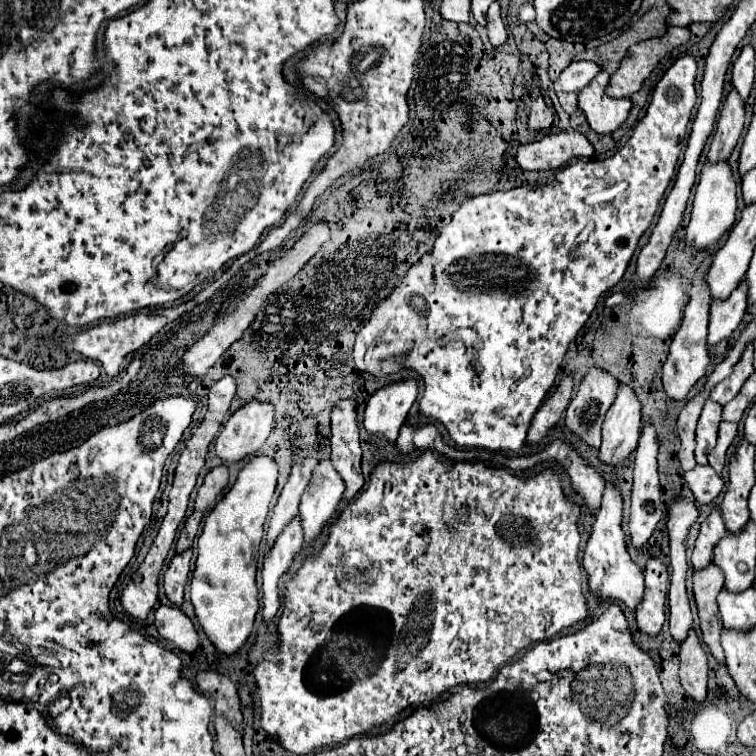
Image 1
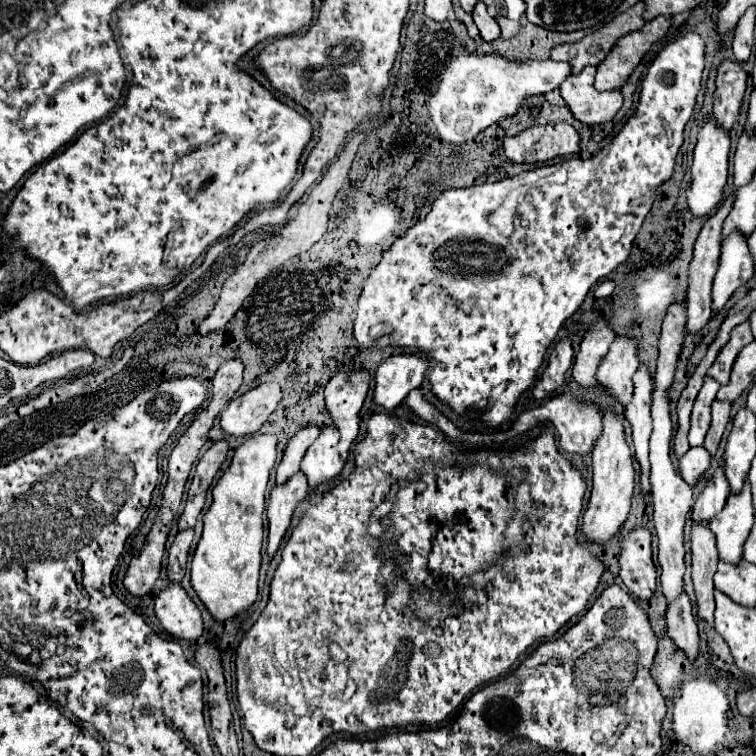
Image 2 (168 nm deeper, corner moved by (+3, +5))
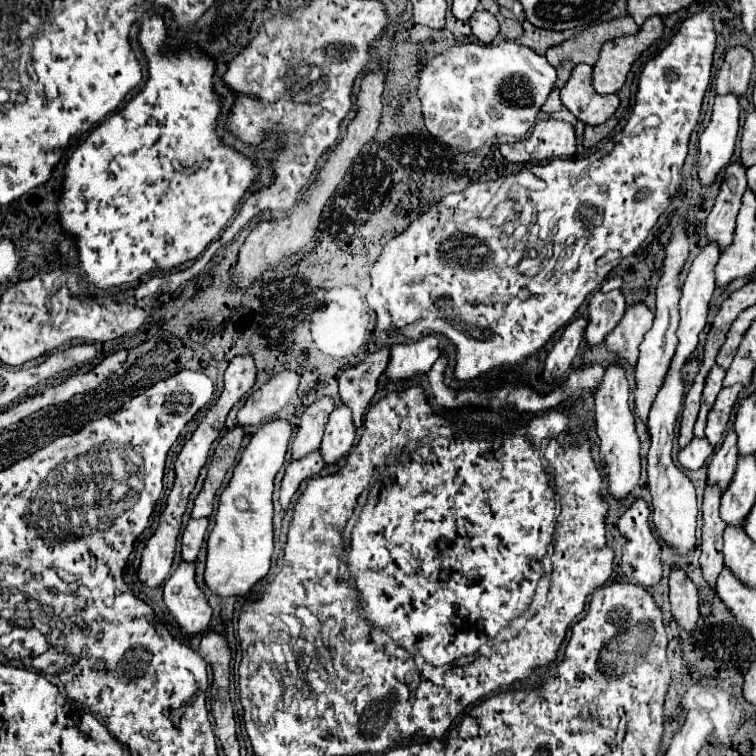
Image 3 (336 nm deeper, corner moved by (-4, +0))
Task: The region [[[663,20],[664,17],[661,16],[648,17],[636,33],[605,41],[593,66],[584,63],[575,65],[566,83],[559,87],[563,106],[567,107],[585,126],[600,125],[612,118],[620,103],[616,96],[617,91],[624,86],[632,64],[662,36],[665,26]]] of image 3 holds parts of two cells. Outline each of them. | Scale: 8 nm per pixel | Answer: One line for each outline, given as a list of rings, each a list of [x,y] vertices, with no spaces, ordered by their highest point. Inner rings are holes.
[[[661,16],[648,17],[642,26],[639,26],[636,33],[615,37],[615,39],[603,43],[598,52],[598,59],[592,66],[591,85],[594,92],[600,95],[616,94],[624,86],[632,64],[662,36],[665,26],[663,20],[664,17]]]
[[[584,63],[575,65],[571,69],[569,78],[566,83],[560,88],[560,99],[563,106],[567,107],[575,117],[577,117],[585,126],[596,126],[601,123],[606,123],[612,118],[612,114],[617,111],[620,100],[616,94],[600,95],[594,92],[591,85],[592,66]]]

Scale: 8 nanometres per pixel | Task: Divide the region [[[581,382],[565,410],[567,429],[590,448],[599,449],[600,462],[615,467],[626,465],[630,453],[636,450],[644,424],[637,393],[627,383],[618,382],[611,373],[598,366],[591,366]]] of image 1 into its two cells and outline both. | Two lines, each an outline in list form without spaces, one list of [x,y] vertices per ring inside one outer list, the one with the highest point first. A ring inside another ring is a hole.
[[[591,366],[581,382],[565,410],[565,424],[567,429],[577,434],[580,441],[589,445],[590,448],[599,449],[602,443],[601,426],[605,420],[606,411],[610,405],[613,405],[616,398],[618,381],[605,369]]]
[[[618,382],[616,398],[601,426],[600,462],[615,467],[627,464],[630,453],[636,450],[644,424],[641,410],[634,388]]]

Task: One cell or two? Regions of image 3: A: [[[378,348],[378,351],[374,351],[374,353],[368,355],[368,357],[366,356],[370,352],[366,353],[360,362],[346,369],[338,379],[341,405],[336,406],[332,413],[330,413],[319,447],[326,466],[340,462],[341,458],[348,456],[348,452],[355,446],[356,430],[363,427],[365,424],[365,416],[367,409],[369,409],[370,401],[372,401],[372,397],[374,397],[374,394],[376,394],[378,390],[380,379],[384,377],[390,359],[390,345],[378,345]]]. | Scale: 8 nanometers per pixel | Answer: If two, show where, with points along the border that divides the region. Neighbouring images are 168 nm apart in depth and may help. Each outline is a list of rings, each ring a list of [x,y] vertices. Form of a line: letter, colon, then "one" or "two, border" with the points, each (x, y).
A: two, border (341, 404), (345, 404), (350, 409), (353, 424), (357, 428)

